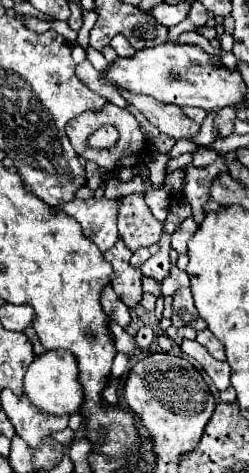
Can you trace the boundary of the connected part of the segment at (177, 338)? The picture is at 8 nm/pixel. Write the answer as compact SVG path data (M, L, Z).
M169 326L167 330L165 330L165 334L179 346L179 344L183 344L185 340L195 340L195 330L193 328L175 328L175 326Z

